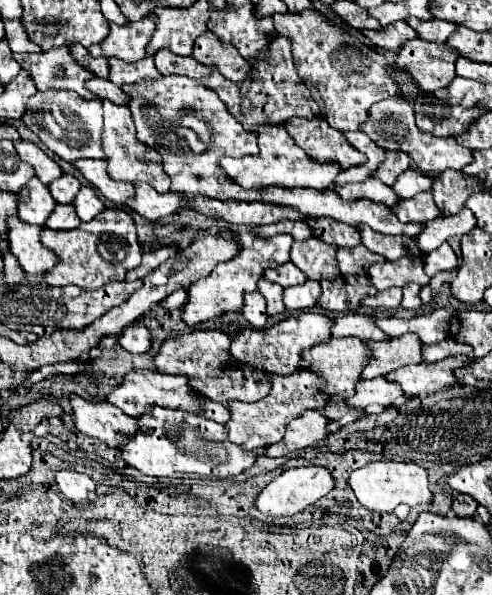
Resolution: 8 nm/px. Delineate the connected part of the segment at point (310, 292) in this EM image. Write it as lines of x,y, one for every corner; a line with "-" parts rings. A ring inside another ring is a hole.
306,280
300,286
284,288
284,306
290,312
308,310
318,302
318,296
320,296
320,282

